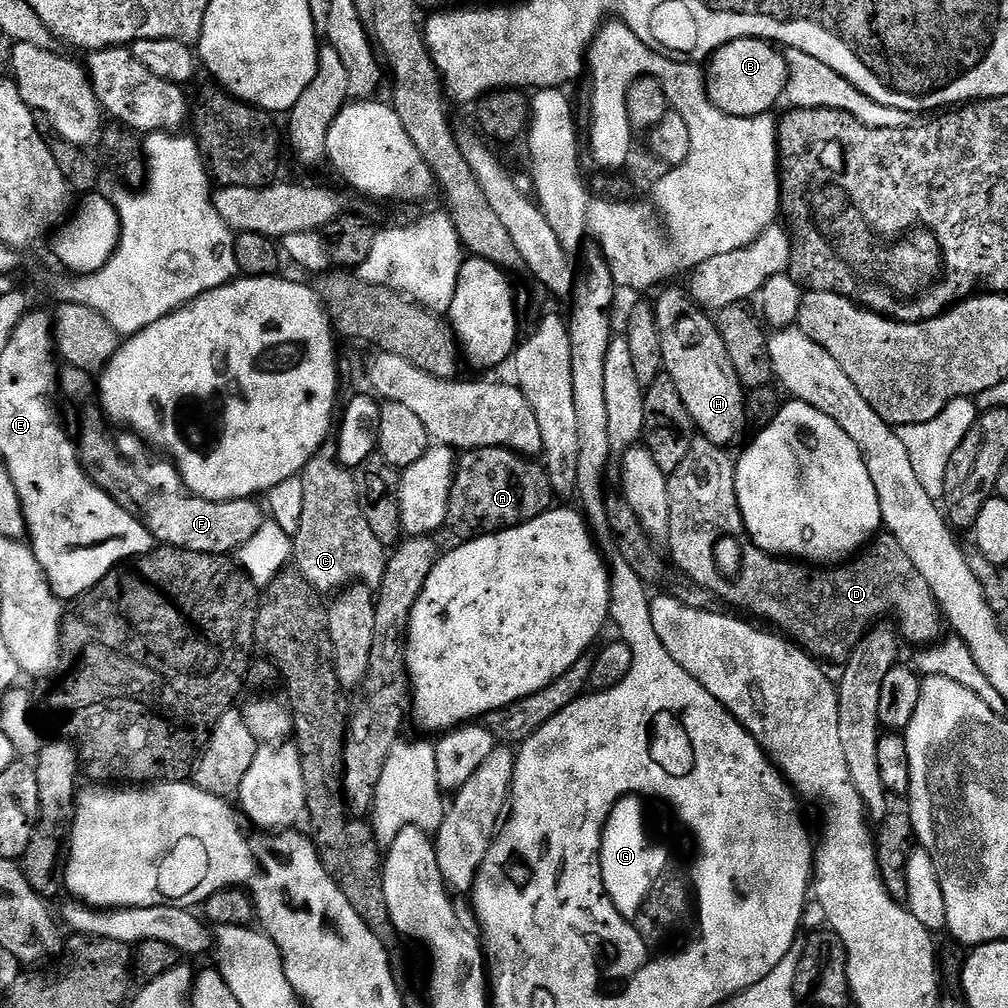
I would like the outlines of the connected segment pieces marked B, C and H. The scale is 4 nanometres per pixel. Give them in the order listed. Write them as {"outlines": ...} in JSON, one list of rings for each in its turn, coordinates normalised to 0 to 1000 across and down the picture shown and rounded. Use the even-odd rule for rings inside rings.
{"outlines":[[[[729,40],[706,53],[700,63],[704,101],[725,115],[756,115],[765,112],[766,106],[775,102],[781,80],[782,66],[779,65],[778,52],[760,40]]],[[[322,439],[313,453],[302,463],[297,474],[300,478],[300,519],[296,522],[296,530],[292,534],[293,566],[318,589],[329,586],[332,588],[350,579],[375,581],[381,572],[383,544],[375,538],[375,534],[371,534],[371,526],[367,526],[363,518],[355,495],[353,473],[333,455],[332,439]]],[[[660,285],[660,290],[649,298],[659,369],[673,383],[673,391],[677,391],[677,399],[693,432],[709,440],[726,442],[744,421],[740,386],[728,367],[728,359],[724,359],[724,351],[720,351],[709,316],[680,287],[678,290],[667,285]]]]}

